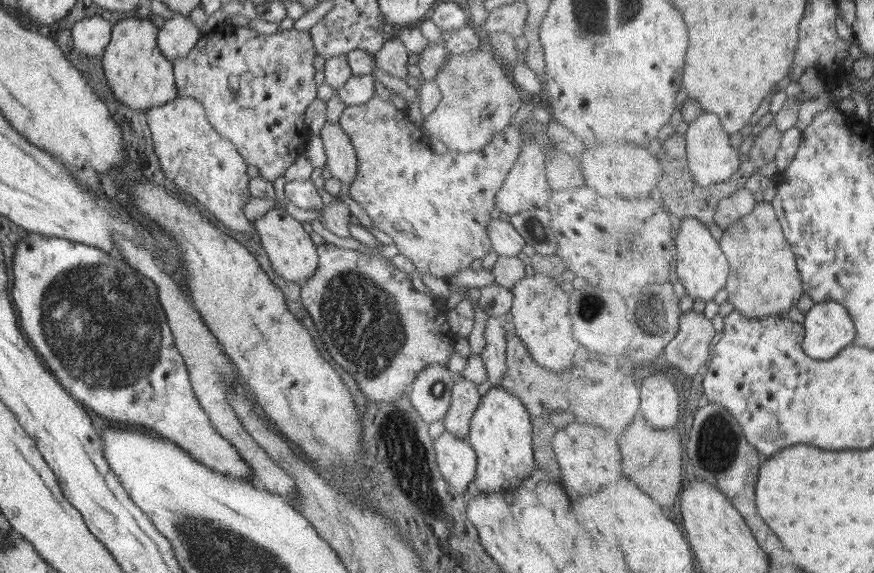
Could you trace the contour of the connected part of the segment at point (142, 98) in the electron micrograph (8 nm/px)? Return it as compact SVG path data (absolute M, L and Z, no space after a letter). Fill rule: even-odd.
M130 17L118 21L111 26L111 39L104 49L105 77L114 96L128 108L132 110L149 111L156 106L164 106L167 102L174 100L178 96L175 83L173 61L169 61L158 48L157 45L158 28L148 19L140 17Z

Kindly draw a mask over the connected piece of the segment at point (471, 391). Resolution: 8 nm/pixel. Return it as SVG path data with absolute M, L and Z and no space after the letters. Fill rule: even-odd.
M465 378L456 381L451 390L450 409L442 420L445 430L460 440L467 440L470 420L480 402L481 396L474 382Z

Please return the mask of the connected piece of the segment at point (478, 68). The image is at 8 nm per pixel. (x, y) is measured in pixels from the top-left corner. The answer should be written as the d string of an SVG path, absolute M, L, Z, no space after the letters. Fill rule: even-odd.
M486 50L469 54L449 53L446 64L434 74L441 92L441 101L424 118L424 136L438 138L449 151L474 151L486 147L519 111L522 100L496 59Z

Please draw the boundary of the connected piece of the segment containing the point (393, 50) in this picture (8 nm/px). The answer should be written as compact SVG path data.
M392 38L380 44L381 49L374 54L378 68L388 72L393 78L398 77L411 81L408 76L409 52L399 38Z

